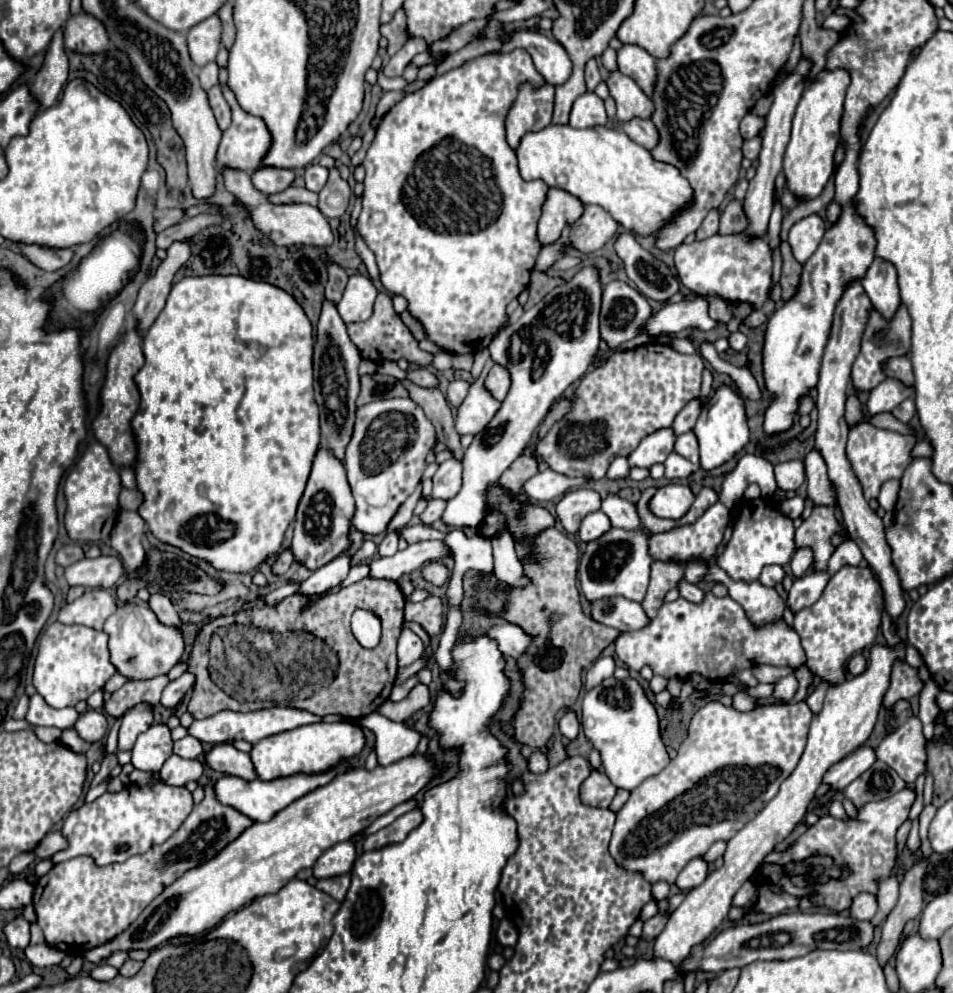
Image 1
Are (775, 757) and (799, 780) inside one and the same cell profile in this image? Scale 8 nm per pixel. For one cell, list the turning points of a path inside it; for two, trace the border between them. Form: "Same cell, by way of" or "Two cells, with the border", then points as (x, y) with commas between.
Two cells, with the border (738, 832), (758, 815), (768, 801), (771, 801), (778, 794), (780, 785), (798, 766), (807, 745), (809, 728), (815, 714)

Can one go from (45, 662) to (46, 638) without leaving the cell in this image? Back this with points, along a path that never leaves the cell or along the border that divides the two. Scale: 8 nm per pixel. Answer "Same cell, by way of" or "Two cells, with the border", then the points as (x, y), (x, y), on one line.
Same cell, by way of (48, 650)

